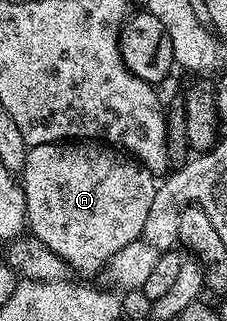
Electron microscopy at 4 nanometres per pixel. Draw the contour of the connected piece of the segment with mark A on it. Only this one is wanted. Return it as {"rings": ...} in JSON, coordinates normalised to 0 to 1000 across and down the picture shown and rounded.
{"rings":[[[401,433],[150,452],[106,480],[97,530],[97,586],[123,660],[115,701],[132,726],[141,713],[137,735],[220,769],[238,794],[291,816],[304,841],[423,850],[441,838],[445,847],[471,829],[480,801],[537,782],[555,757],[621,748],[692,573],[692,555],[639,514]]]}

